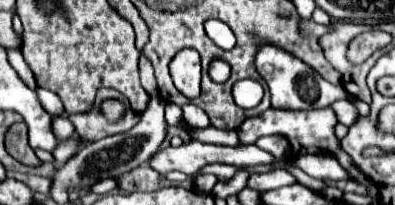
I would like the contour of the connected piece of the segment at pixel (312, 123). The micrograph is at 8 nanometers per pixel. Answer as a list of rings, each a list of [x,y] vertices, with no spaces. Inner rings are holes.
[[[269,108],[269,116],[248,118],[238,128],[237,133],[242,144],[255,144],[261,136],[269,136],[269,134],[285,136],[289,140],[295,156],[301,154],[301,152],[327,152],[327,154],[335,156],[343,168],[349,168],[349,176],[353,176],[355,182],[363,184],[367,188],[373,188],[375,184],[371,182],[371,178],[365,176],[365,172],[361,172],[361,168],[357,168],[357,164],[353,164],[353,160],[349,158],[347,152],[343,152],[341,142],[335,136],[335,126],[337,126],[337,116],[331,108],[325,108],[325,110],[297,110],[297,112]]]

